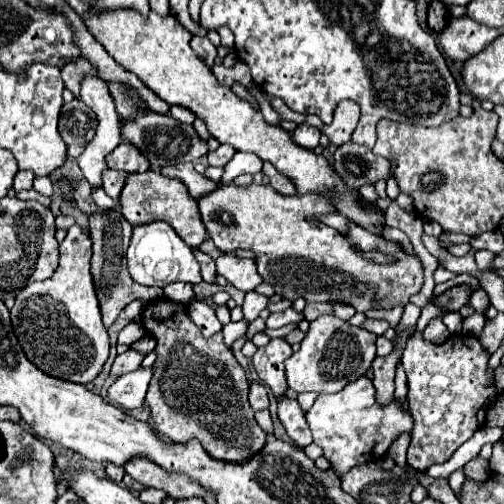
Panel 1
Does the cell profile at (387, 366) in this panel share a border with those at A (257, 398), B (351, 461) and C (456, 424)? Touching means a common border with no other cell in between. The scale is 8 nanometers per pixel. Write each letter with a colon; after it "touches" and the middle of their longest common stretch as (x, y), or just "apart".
A: apart
B: touches (377, 393)
C: touches (404, 346)

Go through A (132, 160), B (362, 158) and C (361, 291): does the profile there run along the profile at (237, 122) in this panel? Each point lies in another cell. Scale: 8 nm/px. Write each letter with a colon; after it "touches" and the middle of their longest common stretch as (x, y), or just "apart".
A: apart
B: touches (343, 181)
C: touches (332, 211)

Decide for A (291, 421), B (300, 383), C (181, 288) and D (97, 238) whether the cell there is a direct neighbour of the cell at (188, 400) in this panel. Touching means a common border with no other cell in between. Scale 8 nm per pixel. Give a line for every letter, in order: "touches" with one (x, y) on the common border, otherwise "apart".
A: apart
B: apart
C: touches (173, 300)
D: touches (152, 300)

